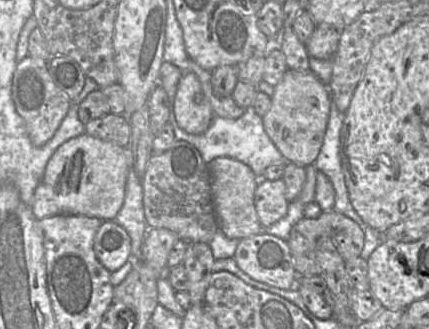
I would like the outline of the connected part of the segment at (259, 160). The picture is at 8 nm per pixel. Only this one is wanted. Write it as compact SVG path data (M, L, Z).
M249 106L237 119L228 119L213 116L208 129L200 135L193 135L182 130L176 123L171 108L169 121L173 127L177 141L186 141L193 145L201 154L206 164L218 157L230 157L249 166L253 173L259 177L271 165L285 165L288 161L277 149L264 130L262 117L257 115L254 108Z

